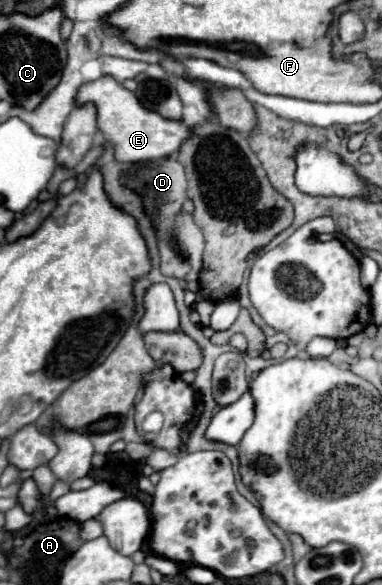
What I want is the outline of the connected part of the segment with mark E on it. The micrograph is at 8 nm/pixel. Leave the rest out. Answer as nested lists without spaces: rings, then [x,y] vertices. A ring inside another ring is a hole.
[[[102,77],[98,81],[86,83],[80,87],[76,103],[88,103],[92,101],[98,109],[98,129],[102,131],[104,139],[110,141],[116,147],[116,159],[118,161],[158,161],[166,159],[180,151],[180,145],[192,137],[192,127],[184,121],[168,121],[166,117],[160,117],[160,113],[152,113],[150,109],[144,109],[138,101],[138,97],[124,89],[118,81],[112,77]]]

